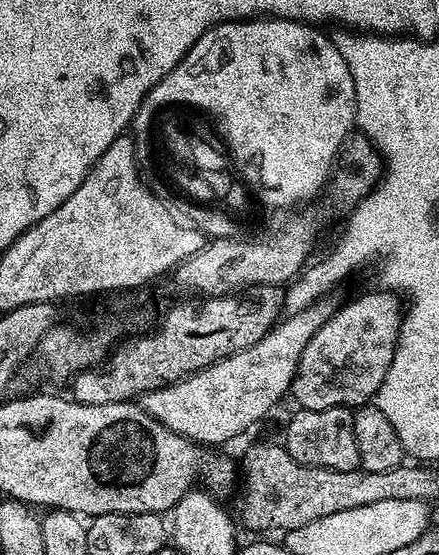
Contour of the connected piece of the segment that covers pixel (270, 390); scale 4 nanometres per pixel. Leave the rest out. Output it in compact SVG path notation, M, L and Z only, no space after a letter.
M319 298L304 310L289 313L285 317L287 320L279 319L270 332L264 334L260 342L248 346L248 350L240 350L208 368L201 368L175 384L165 384L155 392L145 393L141 397L140 407L149 416L155 416L161 424L168 426L168 430L188 437L199 446L226 446L222 444L228 443L233 436L240 435L245 428L252 427L257 420L264 419L277 406L278 399L289 393L300 354L304 354L304 346L312 342L312 334L316 334L316 330L320 330L320 326L324 326L324 322L328 322L328 318L334 313L335 301L326 299L330 298Z

